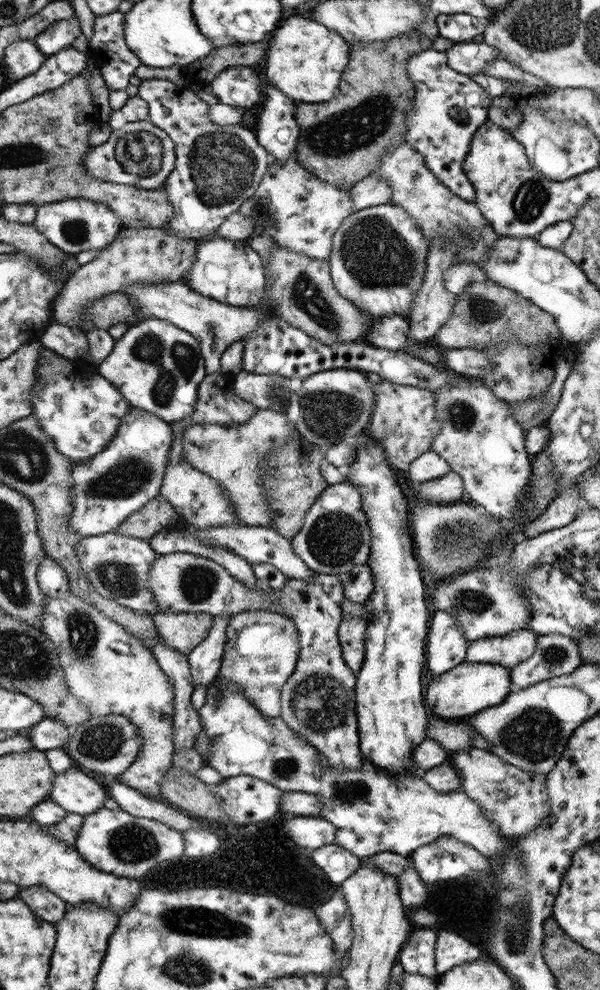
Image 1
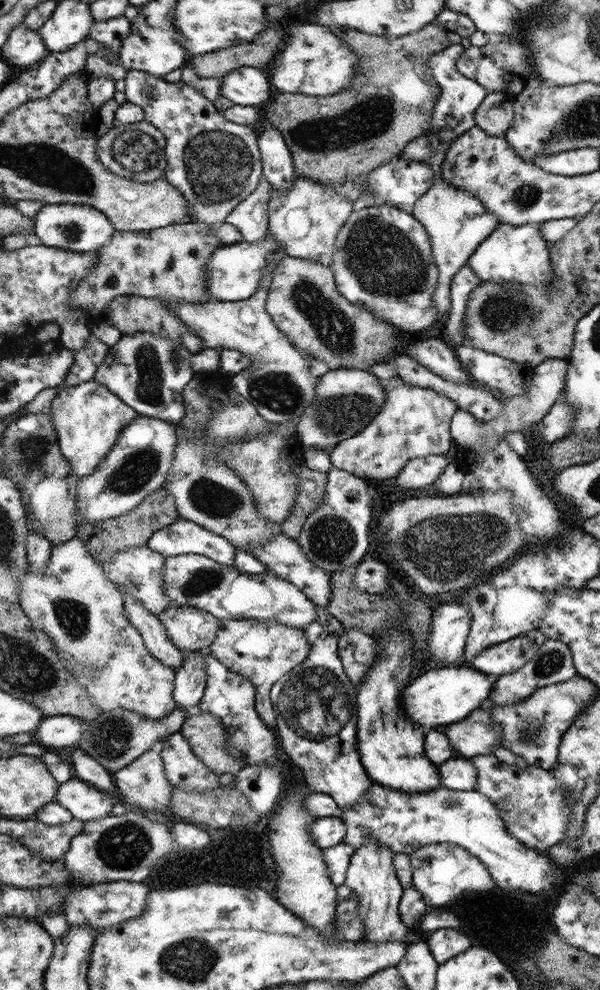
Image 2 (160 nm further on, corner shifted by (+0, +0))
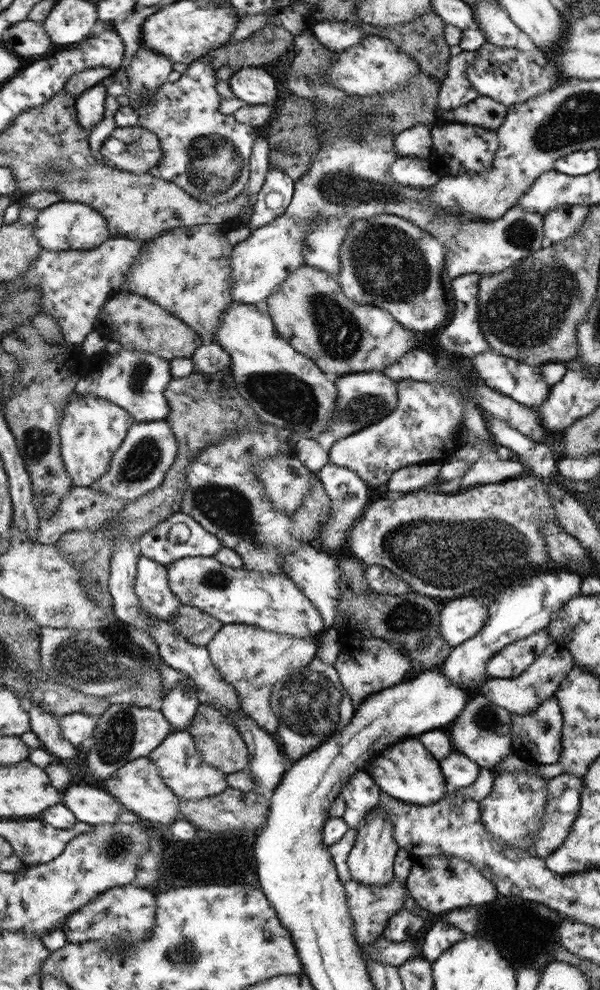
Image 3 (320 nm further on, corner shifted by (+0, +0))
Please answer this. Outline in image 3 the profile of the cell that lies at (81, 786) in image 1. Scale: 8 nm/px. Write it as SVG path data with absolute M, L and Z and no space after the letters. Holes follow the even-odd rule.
M73 785L65 790L62 803L66 805L76 817L77 822L83 822L91 824L92 826L98 826L99 824L114 824L122 812L122 808L125 806L116 800L116 797L112 798L110 794L106 794L106 790L98 790L98 785L90 786L76 786Z

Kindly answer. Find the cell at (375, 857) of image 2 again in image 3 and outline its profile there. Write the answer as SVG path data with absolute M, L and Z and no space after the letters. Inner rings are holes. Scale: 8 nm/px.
M373 811L371 815L366 816L366 819L367 822L357 828L357 839L347 858L351 880L362 882L364 886L386 887L395 880L393 868L400 849L398 841L394 837L394 824L388 817L376 815Z

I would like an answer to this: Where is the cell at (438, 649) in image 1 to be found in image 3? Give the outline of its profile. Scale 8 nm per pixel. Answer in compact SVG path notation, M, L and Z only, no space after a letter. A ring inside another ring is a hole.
M458 598L441 610L440 636L452 648L479 634L490 615L485 598Z

